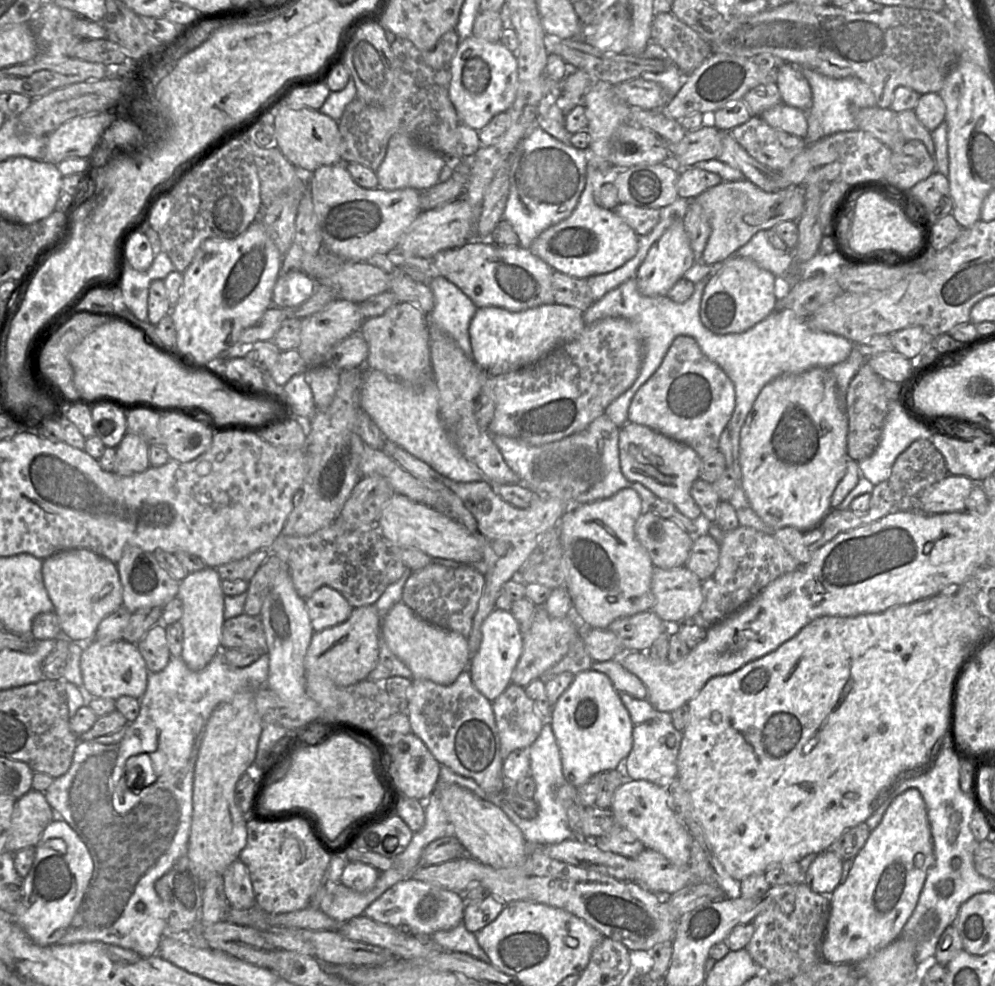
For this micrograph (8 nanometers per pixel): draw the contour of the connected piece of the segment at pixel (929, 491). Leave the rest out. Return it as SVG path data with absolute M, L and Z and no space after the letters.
M948 474L920 493L922 512L914 513L942 514L966 511L965 500L974 484L975 482L966 476Z

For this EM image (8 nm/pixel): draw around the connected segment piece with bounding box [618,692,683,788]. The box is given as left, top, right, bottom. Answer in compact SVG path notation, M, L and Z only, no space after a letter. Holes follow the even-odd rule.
M618 693L623 705L629 712L632 723L634 724L632 731L632 749L626 758L626 766L630 779L646 780L660 787L667 788L673 779L677 777L677 757L682 742L683 733L678 731L673 726L670 713L655 710L647 699L639 700L627 693ZM667 735L673 735L675 738L675 745L673 748L669 748L666 745Z

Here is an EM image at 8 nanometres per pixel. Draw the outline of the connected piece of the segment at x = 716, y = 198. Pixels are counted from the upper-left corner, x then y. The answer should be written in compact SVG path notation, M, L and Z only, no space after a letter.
M743 178L738 181L723 181L691 201L703 207L711 225L711 234L703 251L702 261L712 265L726 260L758 231L768 230L782 221L797 221L804 210L805 187L789 186L775 192L766 192Z

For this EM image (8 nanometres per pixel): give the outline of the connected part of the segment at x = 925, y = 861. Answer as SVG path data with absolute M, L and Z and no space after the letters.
M911 788L892 800L881 822L870 832L866 843L853 858L853 865L845 882L830 895L830 915L821 947L823 961L856 964L900 937L917 905L927 872L934 863L926 805L921 793Z

